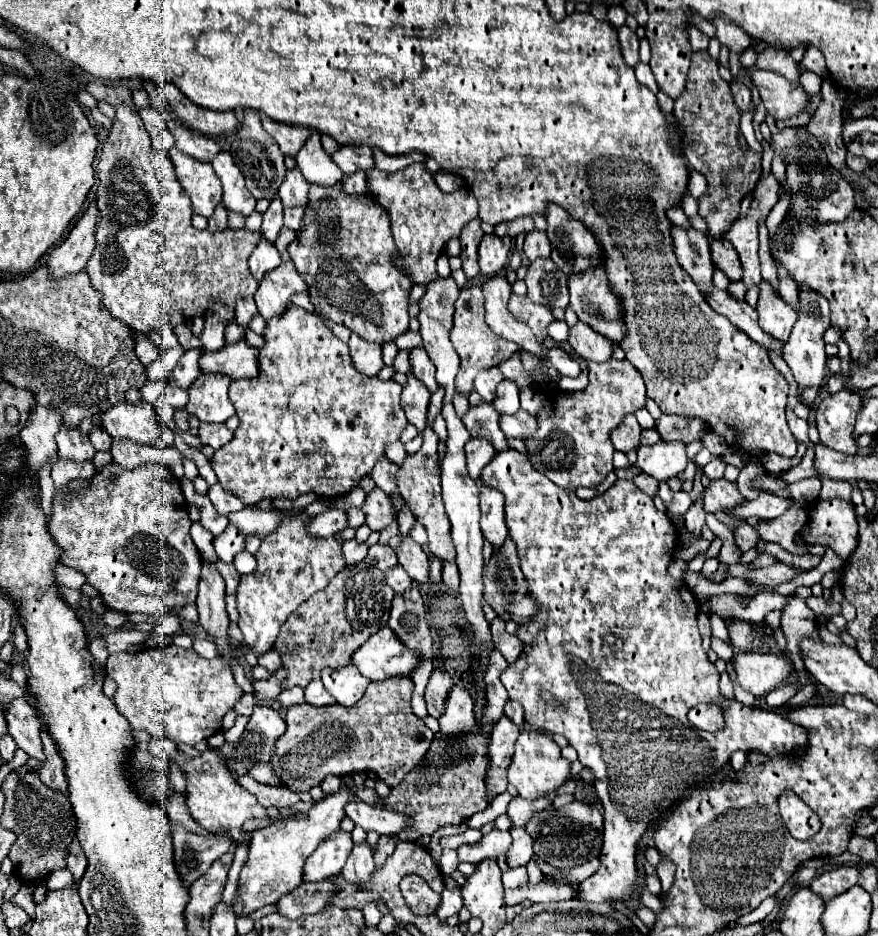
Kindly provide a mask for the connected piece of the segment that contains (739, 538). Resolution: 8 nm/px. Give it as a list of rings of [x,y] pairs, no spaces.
[[[749,523],[741,525],[741,527],[735,531],[735,543],[737,543],[743,551],[755,547],[757,541],[761,541],[761,537],[759,537],[759,533],[755,531],[755,527],[751,527]]]

